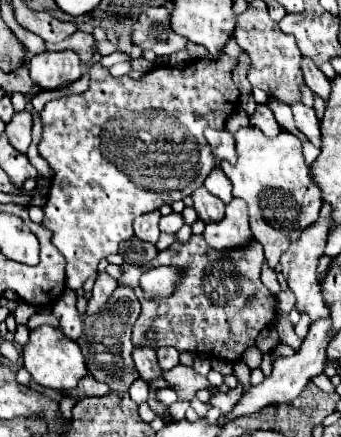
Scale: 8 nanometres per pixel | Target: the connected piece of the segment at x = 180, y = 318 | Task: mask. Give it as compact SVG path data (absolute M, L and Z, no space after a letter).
M191 236L187 244L171 244L151 262L151 266L163 264L183 268L185 276L173 296L141 302L141 314L131 336L135 346L145 346L147 330L153 330L153 344L147 344L151 348L173 346L179 352L205 354L237 362L241 354L255 344L259 332L277 312L275 296L259 278L263 266L263 248L259 242L251 242L247 250L215 254L215 250L203 242L203 236Z

